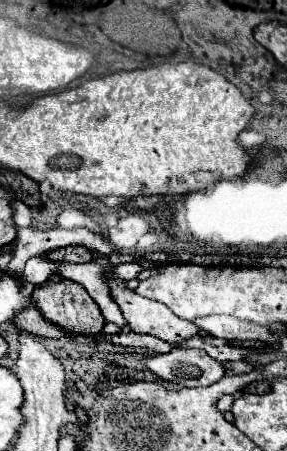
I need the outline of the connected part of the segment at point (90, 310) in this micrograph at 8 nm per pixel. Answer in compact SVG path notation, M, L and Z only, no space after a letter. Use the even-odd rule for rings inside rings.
M61 279L61 281L45 281L41 285L35 287L33 291L33 301L37 305L37 309L41 311L41 315L45 319L49 319L51 323L63 327L67 333L79 333L83 337L93 337L101 333L106 322L97 307L97 303L89 297L89 293L75 281L69 279Z

